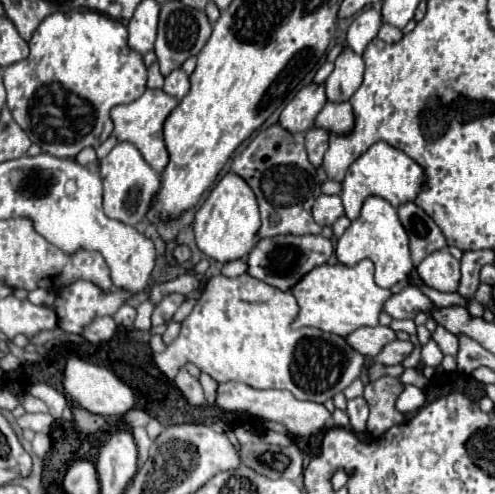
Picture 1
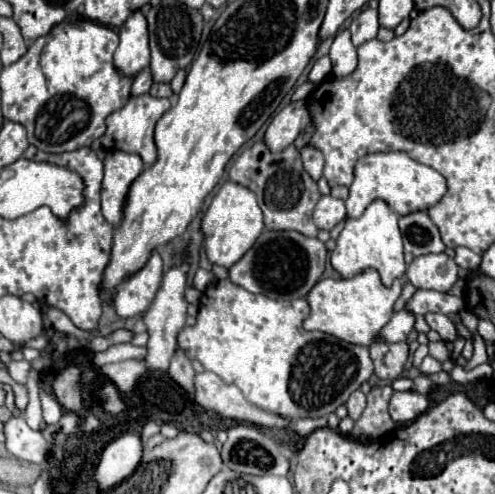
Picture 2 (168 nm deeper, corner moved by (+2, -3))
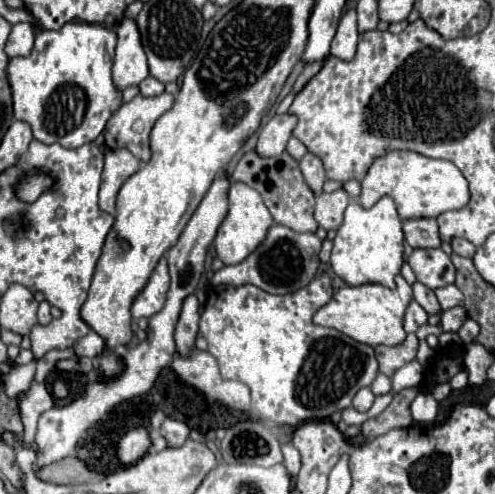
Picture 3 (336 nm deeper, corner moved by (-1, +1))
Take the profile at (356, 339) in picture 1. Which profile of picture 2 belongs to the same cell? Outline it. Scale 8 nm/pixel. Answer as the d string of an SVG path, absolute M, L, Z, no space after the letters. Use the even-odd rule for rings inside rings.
M401 309L397 311L391 321L383 327L381 331L381 337L383 341L387 343L397 343L397 341L405 341L407 335L413 331L413 325L415 325L415 315L407 309Z

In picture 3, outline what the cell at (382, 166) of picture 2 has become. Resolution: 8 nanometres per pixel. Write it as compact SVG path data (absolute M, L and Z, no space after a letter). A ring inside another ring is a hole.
M388 151L386 155L374 159L362 179L362 193L358 201L364 209L370 209L384 195L394 199L402 219L438 217L444 211L464 207L470 199L468 181L454 163L446 159L430 159L414 151Z

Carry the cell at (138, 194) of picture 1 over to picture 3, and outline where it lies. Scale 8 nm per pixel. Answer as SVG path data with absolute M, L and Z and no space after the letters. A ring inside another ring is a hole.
M116 149L106 153L106 165L100 183L100 209L114 215L116 195L124 181L134 175L140 167L140 161L128 149Z

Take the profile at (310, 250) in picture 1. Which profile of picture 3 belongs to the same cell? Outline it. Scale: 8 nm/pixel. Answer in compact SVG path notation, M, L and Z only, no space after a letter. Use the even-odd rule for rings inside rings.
M274 223L268 229L266 239L258 245L256 251L252 251L242 263L228 265L228 267L222 267L220 271L216 271L209 285L215 287L250 283L272 295L274 293L292 293L292 291L304 289L316 277L316 271L320 267L320 257L318 257L320 249L322 249L322 241L314 233L294 233L292 229Z

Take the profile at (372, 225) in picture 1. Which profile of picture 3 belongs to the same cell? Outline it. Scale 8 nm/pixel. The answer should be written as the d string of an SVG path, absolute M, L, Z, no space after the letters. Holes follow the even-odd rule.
M382 197L374 207L362 209L358 203L350 203L344 213L344 223L334 237L334 249L330 265L334 273L348 285L382 283L396 287L394 277L400 273L404 263L404 233L396 205L390 197Z

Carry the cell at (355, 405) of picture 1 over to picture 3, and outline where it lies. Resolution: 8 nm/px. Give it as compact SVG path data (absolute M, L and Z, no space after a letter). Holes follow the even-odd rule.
M362 387L362 389L356 393L356 397L352 399L352 407L354 407L356 411L360 411L360 413L366 413L366 411L372 407L372 403L374 403L374 395L372 395L372 391L370 391L368 387Z

